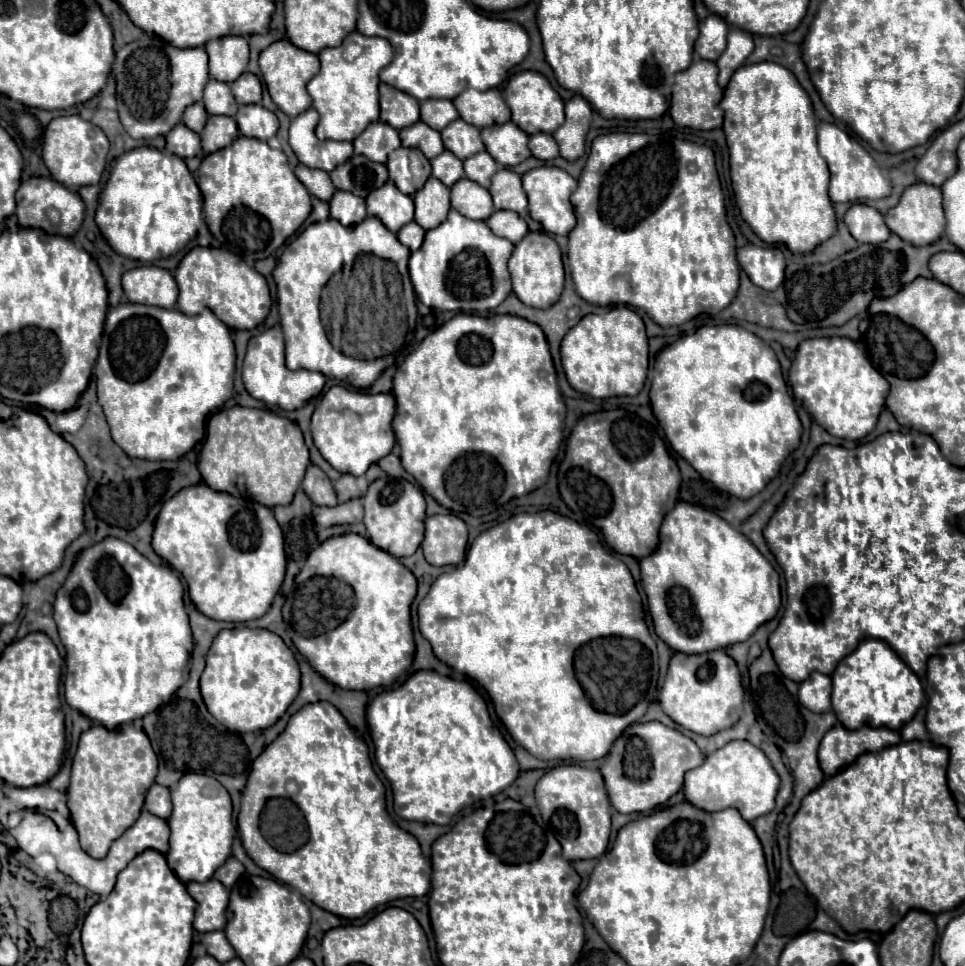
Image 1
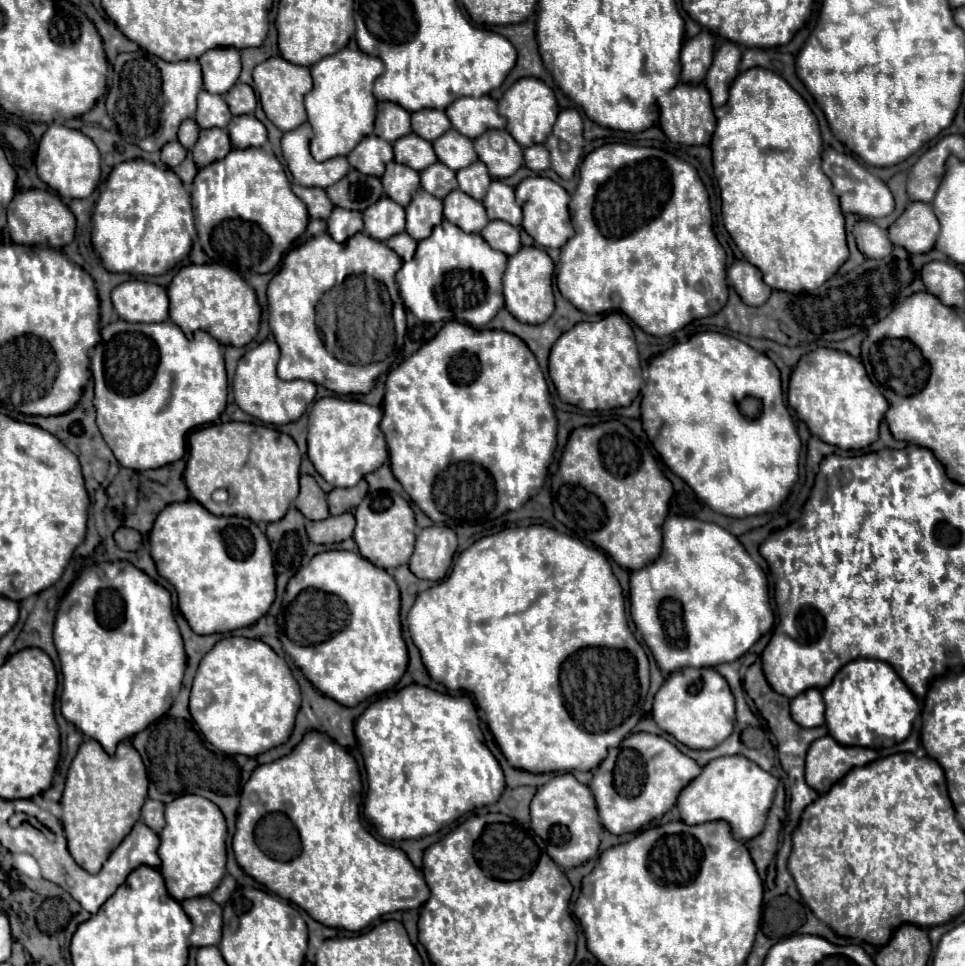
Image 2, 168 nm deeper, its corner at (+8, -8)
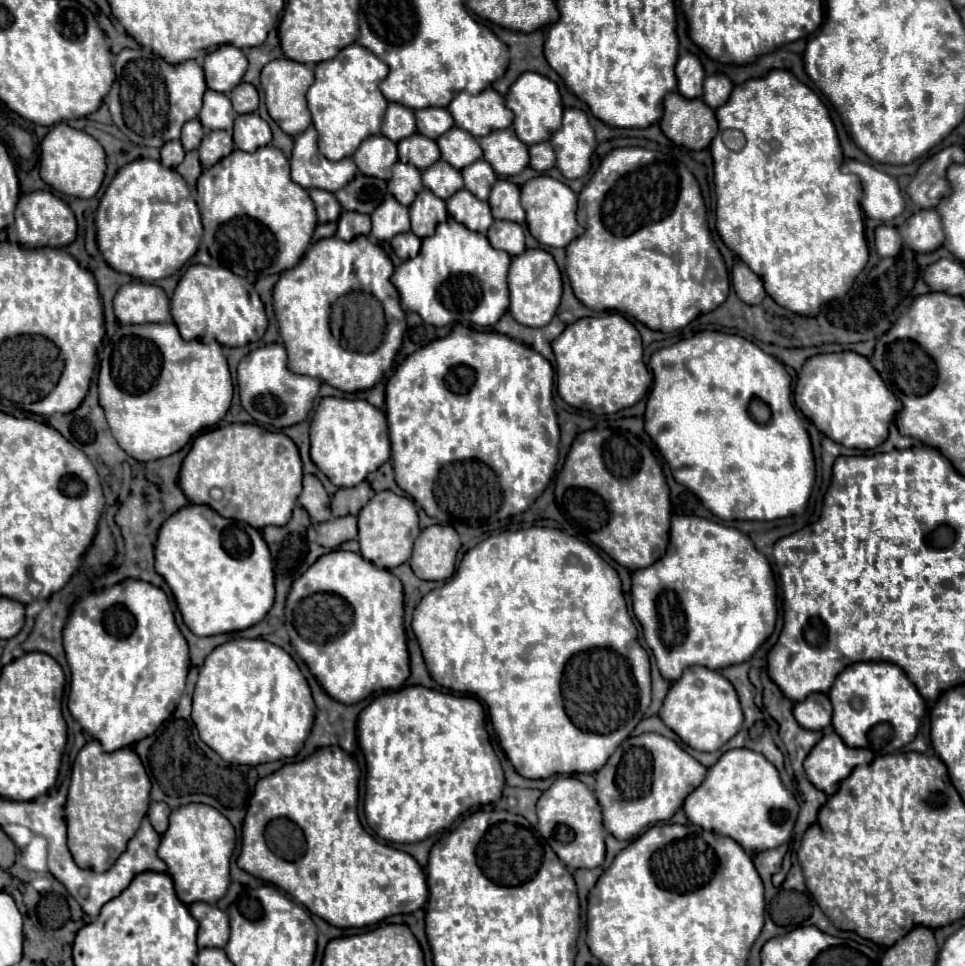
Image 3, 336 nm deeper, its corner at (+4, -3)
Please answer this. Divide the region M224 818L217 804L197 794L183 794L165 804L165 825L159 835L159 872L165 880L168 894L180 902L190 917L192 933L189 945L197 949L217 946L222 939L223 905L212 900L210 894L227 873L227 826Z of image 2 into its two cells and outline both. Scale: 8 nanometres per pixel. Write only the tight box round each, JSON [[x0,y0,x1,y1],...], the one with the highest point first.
[[159,794,227,902],[180,895,223,949]]

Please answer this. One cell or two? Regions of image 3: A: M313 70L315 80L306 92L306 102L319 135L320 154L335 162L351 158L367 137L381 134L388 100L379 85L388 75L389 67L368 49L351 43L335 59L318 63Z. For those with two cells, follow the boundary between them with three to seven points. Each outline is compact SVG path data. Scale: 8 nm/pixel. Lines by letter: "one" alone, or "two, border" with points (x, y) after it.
A: one

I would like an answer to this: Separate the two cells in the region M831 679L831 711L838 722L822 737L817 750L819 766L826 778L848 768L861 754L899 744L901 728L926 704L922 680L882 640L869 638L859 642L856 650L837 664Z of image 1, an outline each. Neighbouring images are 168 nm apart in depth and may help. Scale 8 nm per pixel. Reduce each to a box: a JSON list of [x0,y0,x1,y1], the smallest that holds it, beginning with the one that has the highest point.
[[831,638,926,731],[817,722,901,778]]

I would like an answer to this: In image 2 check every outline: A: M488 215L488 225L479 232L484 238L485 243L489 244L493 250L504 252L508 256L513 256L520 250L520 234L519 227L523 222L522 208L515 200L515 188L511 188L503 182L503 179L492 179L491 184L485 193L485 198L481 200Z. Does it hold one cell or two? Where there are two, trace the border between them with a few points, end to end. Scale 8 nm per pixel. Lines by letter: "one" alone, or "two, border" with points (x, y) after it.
A: two, border (489, 221), (492, 219), (502, 219), (518, 227)

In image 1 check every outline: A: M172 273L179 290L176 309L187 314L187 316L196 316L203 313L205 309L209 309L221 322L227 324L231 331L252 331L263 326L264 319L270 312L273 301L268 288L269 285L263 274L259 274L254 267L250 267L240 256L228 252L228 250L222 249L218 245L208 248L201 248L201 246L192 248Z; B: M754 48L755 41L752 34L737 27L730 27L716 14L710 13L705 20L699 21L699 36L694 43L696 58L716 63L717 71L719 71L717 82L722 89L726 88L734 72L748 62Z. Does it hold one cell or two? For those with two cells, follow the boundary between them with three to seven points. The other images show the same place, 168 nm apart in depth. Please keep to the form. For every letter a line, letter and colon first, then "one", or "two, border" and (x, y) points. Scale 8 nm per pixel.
A: one
B: two, border (730, 27), (727, 31), (726, 43), (715, 60), (716, 62)

